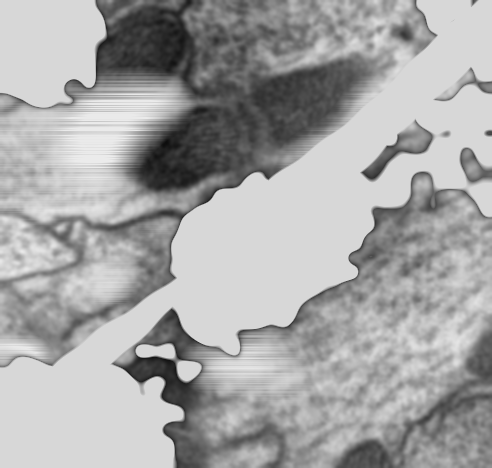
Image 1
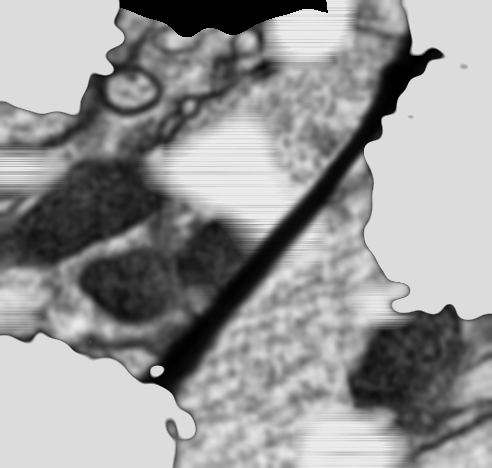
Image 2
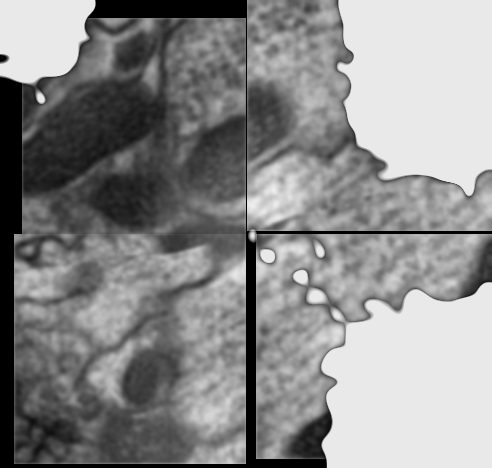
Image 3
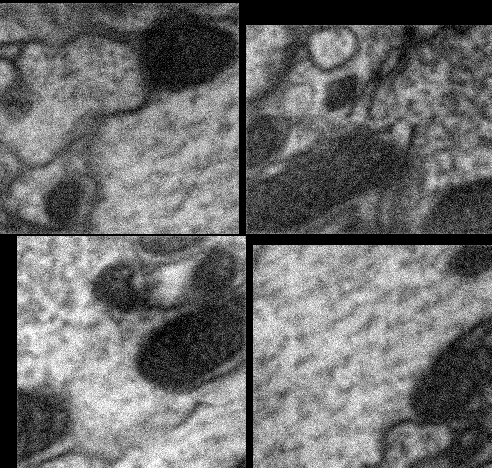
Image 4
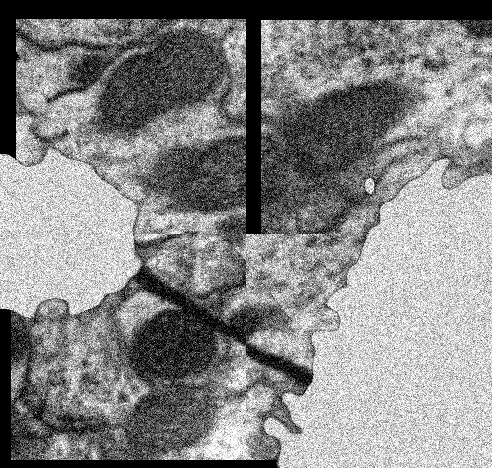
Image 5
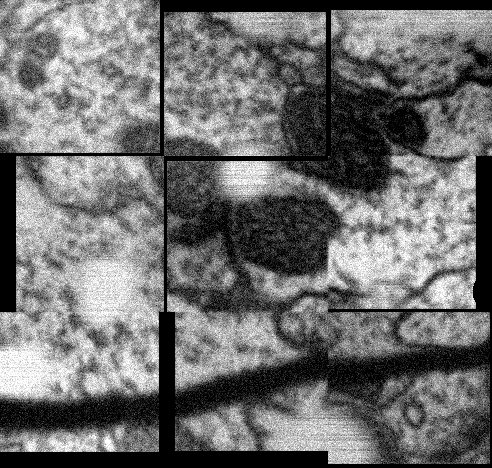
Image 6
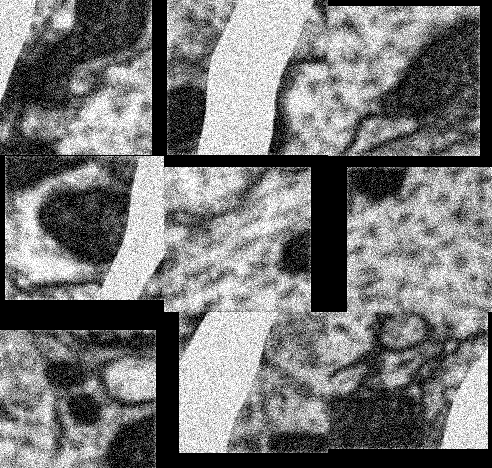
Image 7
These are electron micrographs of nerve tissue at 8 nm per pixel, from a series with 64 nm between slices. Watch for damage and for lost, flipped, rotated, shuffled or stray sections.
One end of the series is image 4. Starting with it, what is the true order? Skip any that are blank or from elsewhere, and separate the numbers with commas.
4, 3, 2, 7, 6, 1, 5

